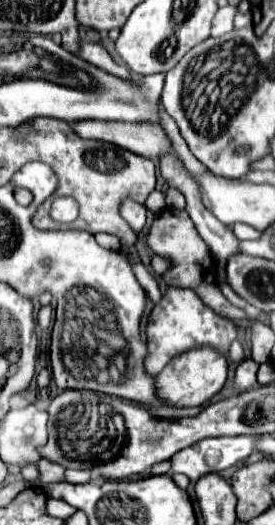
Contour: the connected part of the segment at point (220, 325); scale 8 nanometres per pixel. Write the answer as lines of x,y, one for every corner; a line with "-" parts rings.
169,288
161,302
153,308
149,324
147,324
147,370
151,374
159,374
163,366
175,356
195,346
215,346
221,352
227,352
231,342
237,338
237,328
233,322
225,320
223,316
215,314
207,304
193,290
183,288

